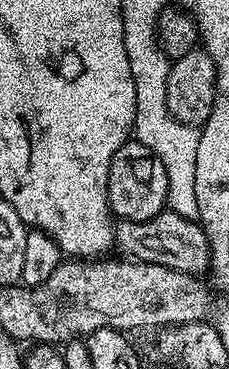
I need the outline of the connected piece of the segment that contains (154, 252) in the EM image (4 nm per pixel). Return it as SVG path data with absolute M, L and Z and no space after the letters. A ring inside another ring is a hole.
M168 208L145 222L120 221L116 225L115 242L118 251L123 251L120 253L138 263L167 266L191 275L204 273L210 267L211 251L203 228L198 221L185 219Z

